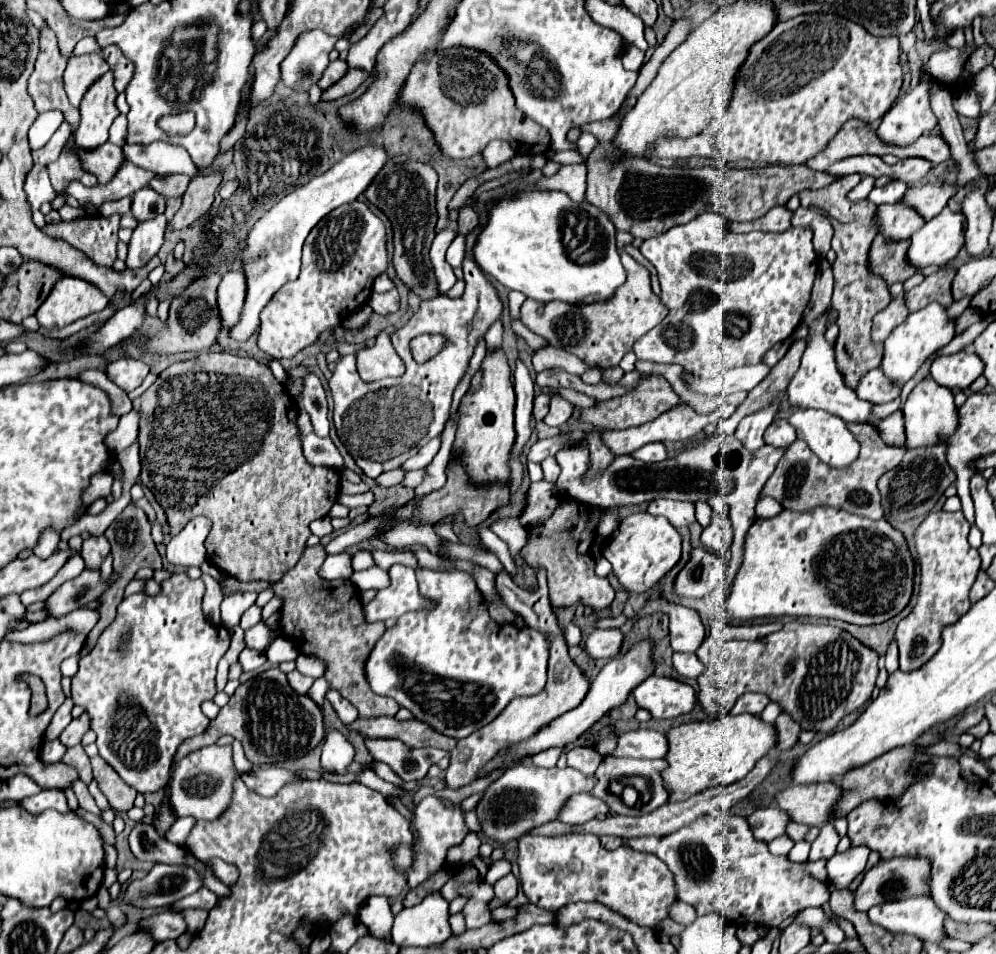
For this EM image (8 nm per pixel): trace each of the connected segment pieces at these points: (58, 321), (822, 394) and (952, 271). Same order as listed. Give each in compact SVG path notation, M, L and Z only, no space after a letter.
M60 278L34 316L44 328L64 328L106 306L108 298L90 282L82 282L80 278Z
M828 310L818 316L816 320L810 322L810 332L806 338L806 350L802 354L802 362L798 372L794 374L794 378L790 380L786 394L792 406L802 406L802 408L820 408L826 410L830 414L836 414L840 418L844 418L844 422L868 422L868 414L870 408L874 404L862 402L852 390L848 390L840 378L840 372L836 370L836 362L834 362L834 346L826 342L824 332L830 326L830 318L828 318Z
M942 266L938 268L934 274L926 276L922 280L922 284L918 284L916 288L912 288L906 294L906 304L908 310L920 310L930 302L940 302L942 306L950 306L952 300L952 280L956 276L956 268L948 268Z

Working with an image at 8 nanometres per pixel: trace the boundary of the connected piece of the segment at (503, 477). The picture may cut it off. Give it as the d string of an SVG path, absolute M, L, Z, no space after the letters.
M502 348L486 352L480 364L482 382L476 392L466 392L460 402L460 418L454 448L460 450L460 462L476 484L508 482L508 454L512 450L514 432L514 388L510 380L510 366Z

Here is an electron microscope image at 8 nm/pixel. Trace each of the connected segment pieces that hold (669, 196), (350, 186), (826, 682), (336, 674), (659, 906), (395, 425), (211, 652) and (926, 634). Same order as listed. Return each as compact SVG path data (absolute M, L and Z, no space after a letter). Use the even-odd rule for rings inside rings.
M620 120L590 122L580 126L598 138L598 148L590 154L588 202L604 212L616 230L630 232L636 238L654 238L678 224L686 224L704 210L720 214L728 222L750 222L764 216L772 206L784 206L790 196L802 190L820 190L834 182L826 172L808 170L808 166L766 166L758 170L714 170L714 168L662 168L644 158L628 158L614 170L604 170L600 158L612 150L612 138Z
M360 148L340 162L336 162L328 172L312 178L308 184L298 186L294 192L286 194L272 210L268 210L248 232L244 248L240 250L238 262L246 276L246 298L240 312L240 320L230 328L230 338L236 342L246 342L260 326L260 312L272 300L272 296L286 284L296 280L300 274L300 254L302 244L310 230L334 208L354 202L366 188L368 182L378 174L380 166L388 162L390 156L384 148Z
M792 620L784 624L780 632L774 632L762 640L744 642L730 640L724 642L712 654L712 664L698 676L698 702L710 716L724 716L732 710L736 700L746 692L762 692L772 702L778 702L780 710L790 714L794 722L800 724L802 730L830 734L836 730L838 722L856 712L870 700L878 678L878 654L864 644L860 644L852 634L842 628L826 626L826 624L806 624Z
M320 544L304 550L300 562L290 568L280 582L268 584L268 582L238 582L234 578L228 578L222 586L224 592L228 590L256 590L262 592L264 588L272 586L274 594L282 598L282 618L280 626L284 634L300 648L302 654L318 656L326 660L328 668L324 678L328 680L330 688L338 690L352 706L356 706L360 718L372 718L372 716L394 716L400 706L398 702L392 702L392 698L372 694L368 690L366 678L364 678L364 658L368 658L368 650L376 644L380 634L384 634L386 626L382 622L368 624L364 622L364 616L360 614L360 598L354 590L354 586L348 580L338 582L338 590L330 588L336 586L334 582L326 582L318 578L318 568L322 566L326 558L326 552Z
M572 832L562 836L522 836L518 840L518 866L520 866L520 882L522 890L528 896L530 904L554 912L568 902L600 902L612 912L636 922L638 926L656 926L660 920L668 918L668 906L676 902L676 888L672 886L672 874L660 858L644 852L628 850L620 846L618 850L606 850L600 846L596 834L588 832Z
M470 252L470 256L464 258L462 270L464 270L464 280L466 280L466 290L460 298L422 302L420 310L402 328L392 332L392 346L406 366L406 372L398 380L380 380L380 382L360 380L356 368L356 355L354 354L342 356L336 362L336 368L330 376L330 380L328 380L328 388L330 388L332 400L334 400L334 416L332 418L334 418L336 432L342 440L342 444L346 446L346 450L350 452L350 456L354 458L354 462L358 464L358 468L370 478L376 478L382 472L398 468L402 462L406 462L410 456L414 456L426 442L430 442L432 438L442 434L442 430L448 422L448 416L450 416L452 392L454 392L454 388L458 386L460 378L464 376L464 372L468 368L476 340L478 340L478 336L484 336L484 332L488 330L488 326L496 318L500 318L500 312L502 312L500 294L492 286L492 282L488 280L488 276L482 272L482 268L476 264L474 252ZM420 334L442 334L442 336L446 336L446 346L432 360L428 360L424 364L418 364L412 358L410 346L408 346L410 340L420 336Z
M174 574L162 582L162 594L158 596L144 592L126 596L118 606L114 622L100 634L94 650L80 660L80 670L72 678L72 700L84 706L90 716L90 728L98 736L98 754L140 794L166 788L178 746L186 738L202 734L210 722L202 714L200 704L216 694L216 666L230 646L230 634L224 626L214 628L214 624L206 620L202 614L202 596L204 582L192 580L186 574ZM118 730L122 730L120 736L116 734Z
M932 512L916 530L916 552L920 558L922 582L918 604L910 616L906 616L896 630L896 642L900 650L900 670L910 672L922 668L942 644L942 630L964 612L970 610L968 592L980 572L980 554L968 544L970 524L962 512Z

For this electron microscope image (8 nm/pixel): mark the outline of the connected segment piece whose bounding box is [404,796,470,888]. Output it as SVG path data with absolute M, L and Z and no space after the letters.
M428 796L424 798L416 810L414 810L414 818L412 818L412 826L410 826L414 834L414 840L412 840L412 864L404 870L406 874L406 884L410 888L414 886L420 886L424 880L428 880L432 874L436 874L440 868L444 868L446 864L446 856L448 856L448 850L452 846L458 846L464 836L470 832L468 826L464 824L464 810L460 804L456 806L446 806L442 800L438 800L436 796Z

